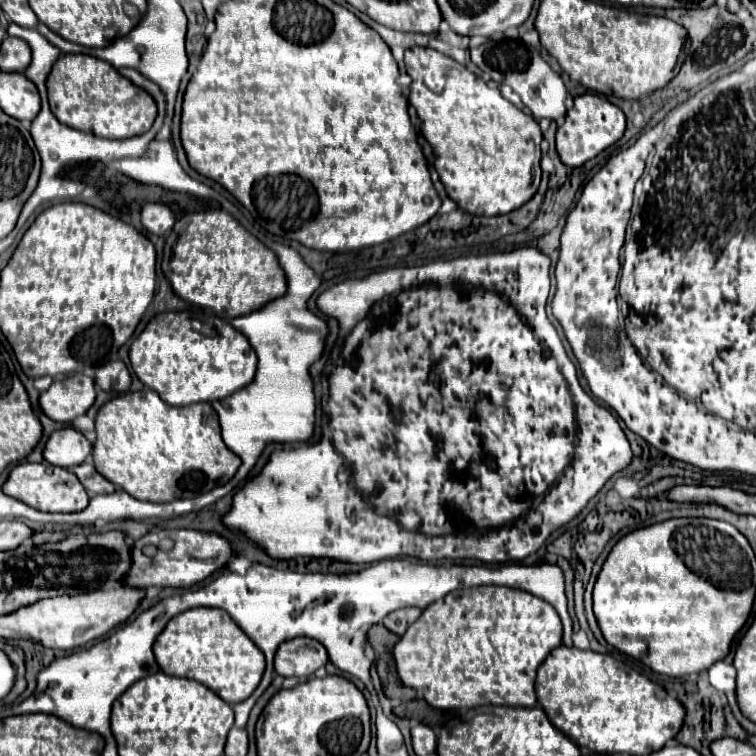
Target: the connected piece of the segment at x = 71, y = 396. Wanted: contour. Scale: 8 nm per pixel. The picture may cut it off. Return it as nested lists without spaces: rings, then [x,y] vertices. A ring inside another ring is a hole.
[[[81,373],[53,381],[47,391],[39,395],[43,413],[59,423],[71,423],[77,415],[87,413],[95,401],[93,379]]]

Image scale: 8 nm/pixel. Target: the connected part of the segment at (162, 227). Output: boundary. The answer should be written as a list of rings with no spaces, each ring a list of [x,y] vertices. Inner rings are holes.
[[[147,203],[141,209],[141,225],[155,235],[167,235],[173,225],[175,225],[175,217],[171,213],[171,209],[163,203]]]

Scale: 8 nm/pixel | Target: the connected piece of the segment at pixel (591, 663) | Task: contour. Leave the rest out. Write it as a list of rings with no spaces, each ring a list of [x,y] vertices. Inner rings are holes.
[[[565,645],[555,647],[537,669],[535,693],[537,703],[547,713],[549,721],[577,747],[585,747],[593,753],[649,755],[653,751],[659,751],[669,739],[673,739],[683,725],[683,707],[679,705],[679,701],[667,697],[661,687],[657,687],[637,671],[625,669],[625,665],[617,663],[611,655],[595,651],[581,651]]]

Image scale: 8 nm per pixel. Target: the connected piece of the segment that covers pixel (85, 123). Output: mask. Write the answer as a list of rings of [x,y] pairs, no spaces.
[[[73,53],[61,55],[47,77],[47,91],[49,91],[51,111],[63,125],[71,125],[73,129],[85,131],[85,133],[95,133],[97,137],[127,139],[127,137],[143,135],[147,129],[151,129],[157,115],[157,105],[145,89],[121,77],[111,65],[107,65],[107,61],[95,59],[91,55],[73,55]]]

